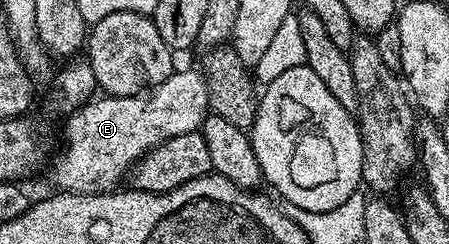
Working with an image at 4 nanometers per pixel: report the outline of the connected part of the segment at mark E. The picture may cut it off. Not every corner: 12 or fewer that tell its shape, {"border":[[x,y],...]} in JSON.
{"border":[[196,68],[67,115],[57,187],[104,194],[209,113]]}

